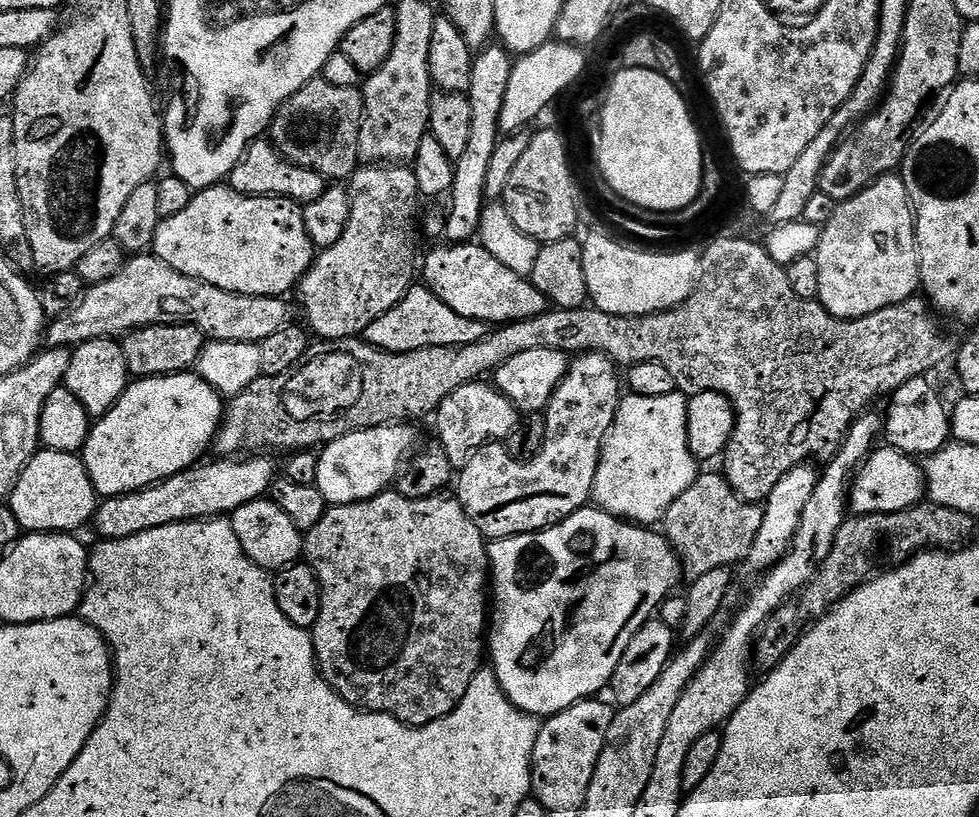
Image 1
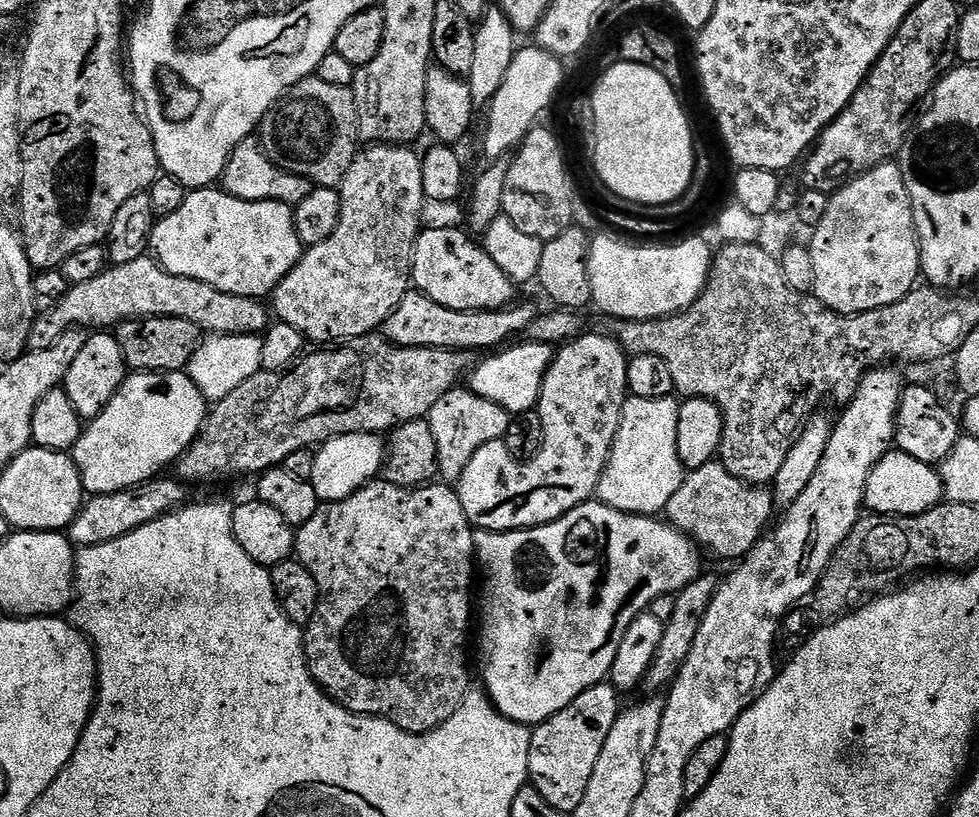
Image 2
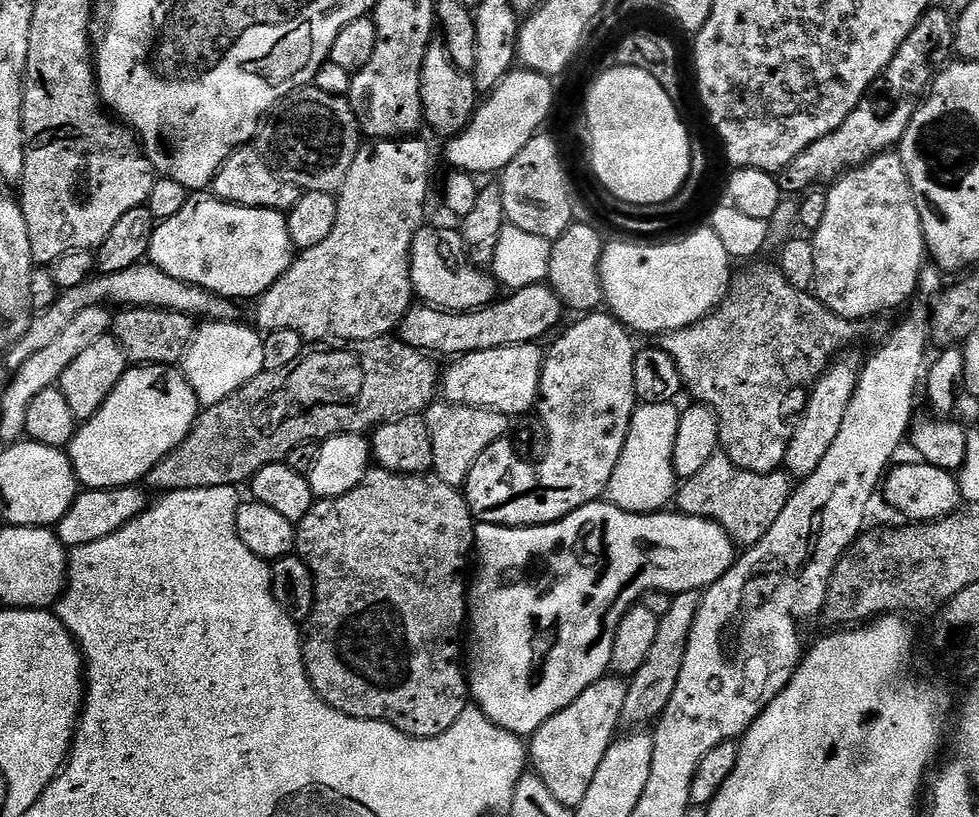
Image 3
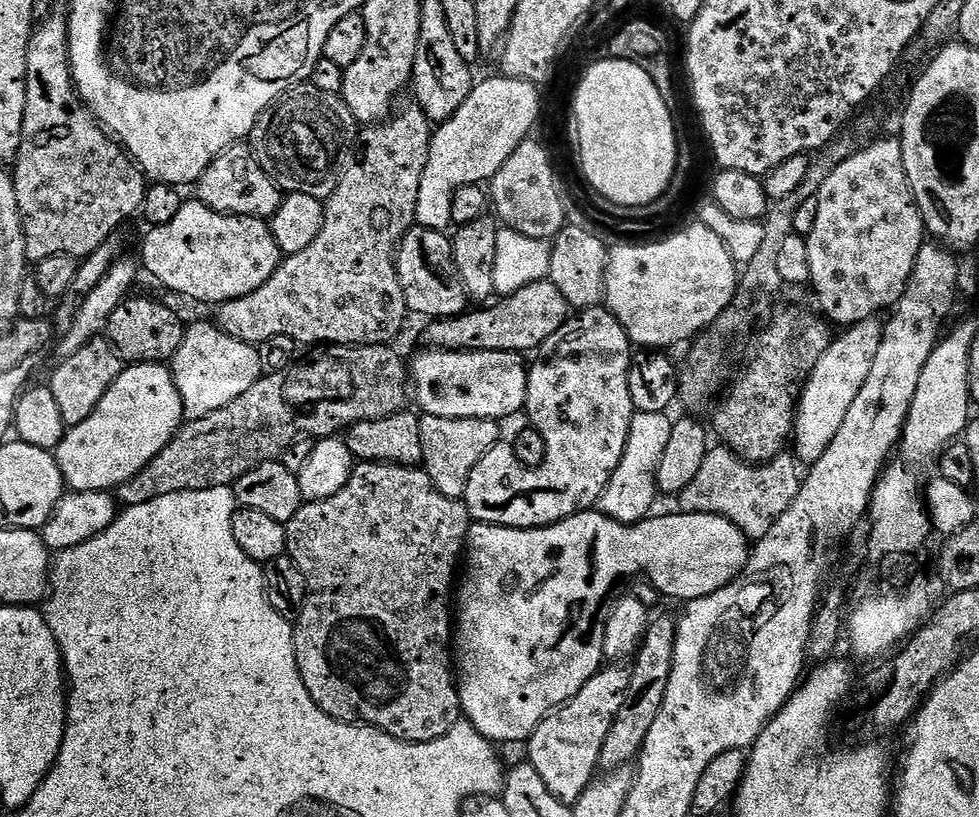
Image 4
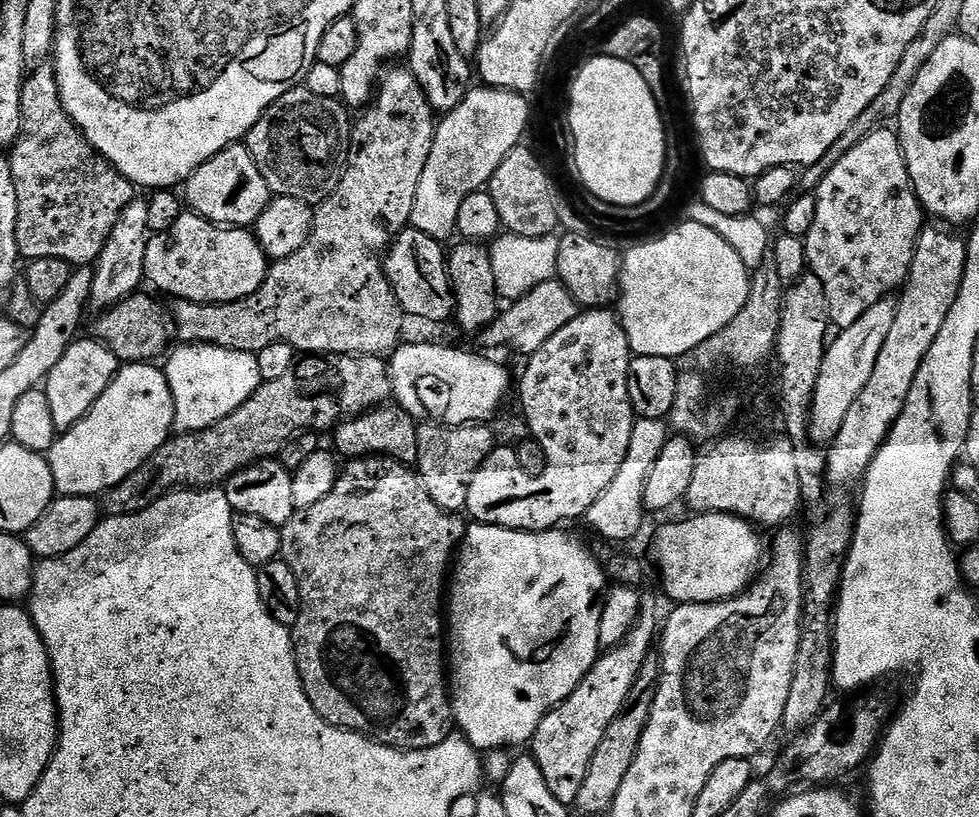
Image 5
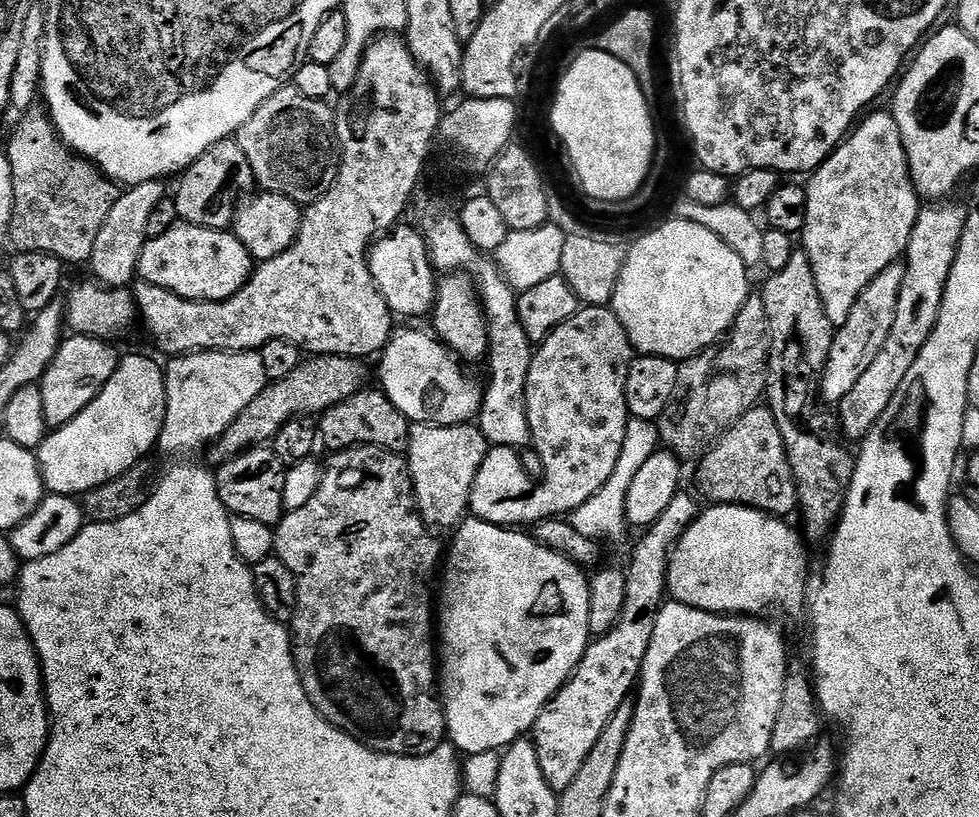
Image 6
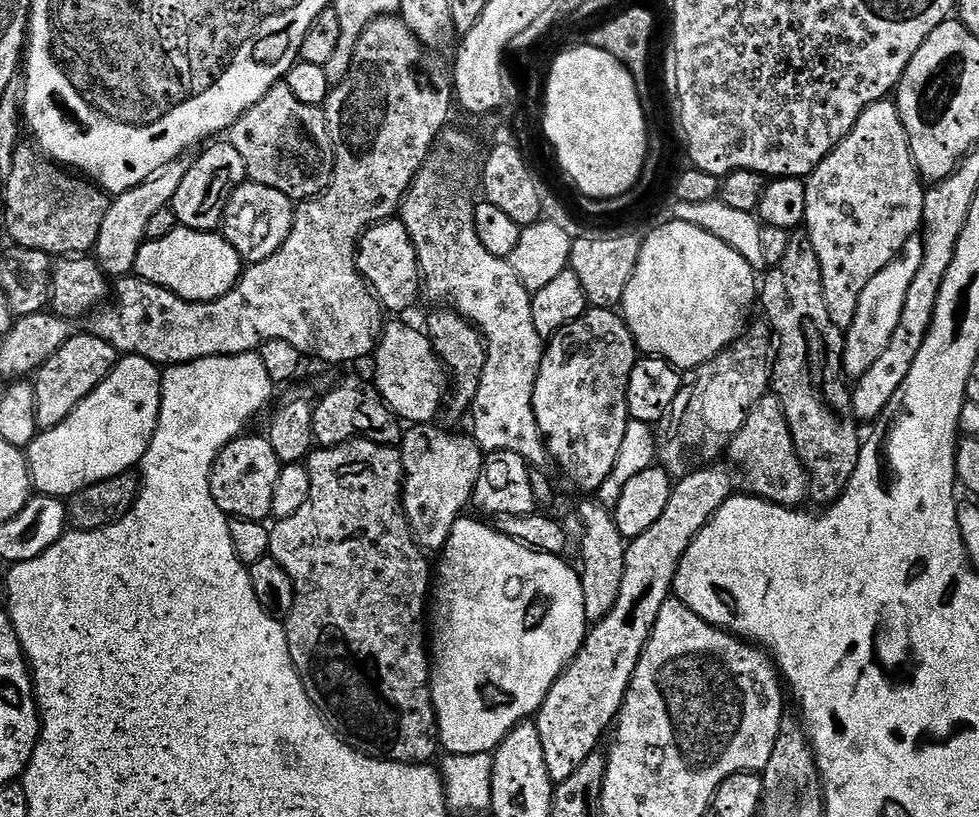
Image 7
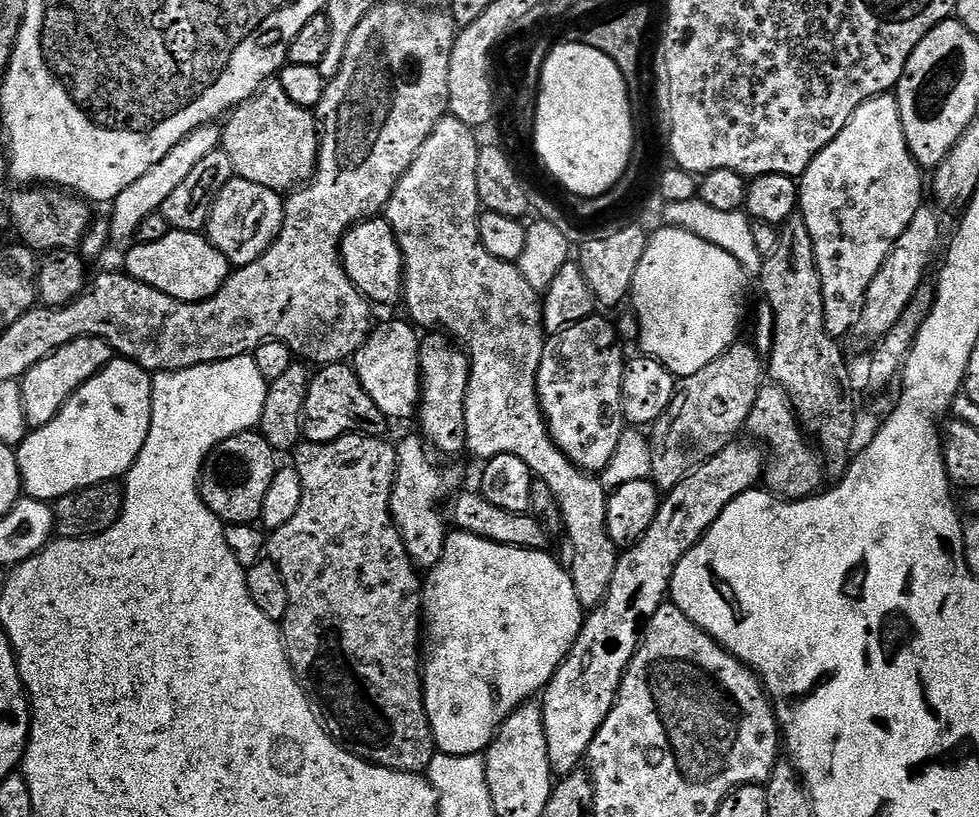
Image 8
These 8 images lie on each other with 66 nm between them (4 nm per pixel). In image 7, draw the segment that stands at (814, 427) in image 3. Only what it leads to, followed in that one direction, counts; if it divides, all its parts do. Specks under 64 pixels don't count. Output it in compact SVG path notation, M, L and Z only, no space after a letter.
M919 235L910 237L902 246L902 250L862 290L862 298L858 298L858 306L854 310L854 322L846 330L844 337L844 355L842 372L845 377L859 378L878 360L878 354L886 350L886 342L890 342L898 321L902 318L902 306L906 306L906 290L910 290L914 282L914 274L918 274L918 266L922 264L924 241Z

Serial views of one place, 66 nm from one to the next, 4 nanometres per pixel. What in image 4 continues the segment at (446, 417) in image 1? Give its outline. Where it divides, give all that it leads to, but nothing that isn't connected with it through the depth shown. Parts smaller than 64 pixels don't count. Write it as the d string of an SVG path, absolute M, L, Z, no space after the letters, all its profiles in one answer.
M428 414L420 418L420 438L423 450L422 466L435 489L441 494L463 499L467 480L480 458L499 441L501 425L495 420L443 419Z

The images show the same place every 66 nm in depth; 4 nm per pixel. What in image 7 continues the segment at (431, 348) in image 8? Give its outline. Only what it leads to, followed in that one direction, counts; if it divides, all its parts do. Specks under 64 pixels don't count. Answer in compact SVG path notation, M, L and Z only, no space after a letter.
M448 308L434 311L438 312L429 316L426 335L430 339L436 357L451 374L452 391L446 414L448 412L449 418L456 422L469 413L475 396L477 396L486 360L485 341L479 329L454 310Z

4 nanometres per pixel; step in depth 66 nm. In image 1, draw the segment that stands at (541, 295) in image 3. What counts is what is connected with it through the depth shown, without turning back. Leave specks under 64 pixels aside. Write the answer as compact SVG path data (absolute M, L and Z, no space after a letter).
M425 285L410 287L401 302L374 320L362 333L363 339L388 352L406 352L428 346L458 346L480 341L488 333L486 323L460 316Z

